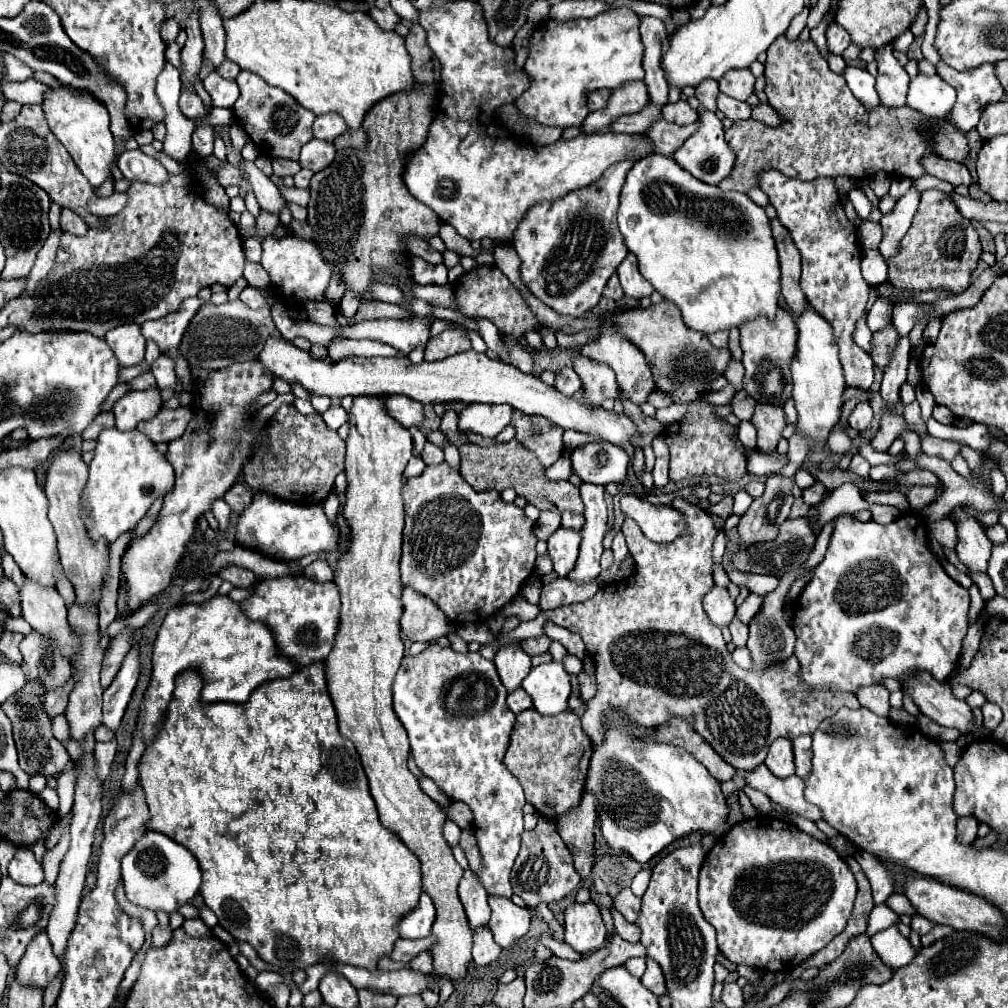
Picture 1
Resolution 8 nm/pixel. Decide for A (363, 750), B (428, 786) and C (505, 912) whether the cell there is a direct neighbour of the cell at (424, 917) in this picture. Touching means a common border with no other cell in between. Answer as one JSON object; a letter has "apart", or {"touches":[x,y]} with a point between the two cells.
{"A":{"touches":[434,908]},"B":"apart","C":"apart"}

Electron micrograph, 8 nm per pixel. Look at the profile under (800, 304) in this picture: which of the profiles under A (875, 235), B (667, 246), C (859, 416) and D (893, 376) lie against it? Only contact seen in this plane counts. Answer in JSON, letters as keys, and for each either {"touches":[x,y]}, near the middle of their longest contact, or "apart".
{"A":"apart","B":{"touches":[778,260]},"C":"apart","D":"apart"}

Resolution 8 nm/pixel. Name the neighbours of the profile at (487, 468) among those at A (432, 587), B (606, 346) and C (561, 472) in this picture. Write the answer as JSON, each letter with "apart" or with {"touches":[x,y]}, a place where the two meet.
{"A":{"touches":[473,487]},"B":"apart","C":{"touches":[549,478]}}

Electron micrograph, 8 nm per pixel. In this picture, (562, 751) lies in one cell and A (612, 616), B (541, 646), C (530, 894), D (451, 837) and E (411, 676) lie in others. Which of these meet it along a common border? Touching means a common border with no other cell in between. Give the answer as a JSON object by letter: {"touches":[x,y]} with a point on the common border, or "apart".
{"A":{"touches":[585,733]},"B":"apart","C":{"touches":[546,819]},"D":"apart","E":{"touches":[507,767]}}

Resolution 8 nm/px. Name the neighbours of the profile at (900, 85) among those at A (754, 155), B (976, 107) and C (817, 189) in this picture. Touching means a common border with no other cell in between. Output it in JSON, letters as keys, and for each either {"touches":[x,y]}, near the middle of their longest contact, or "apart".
{"A":{"touches":[892,107]},"B":"apart","C":"apart"}

